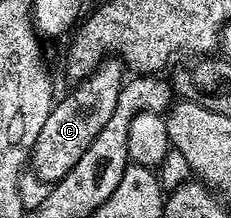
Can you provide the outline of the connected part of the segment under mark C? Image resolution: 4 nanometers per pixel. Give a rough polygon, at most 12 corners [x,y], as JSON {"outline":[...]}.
{"outline":[[107,58],[51,109],[31,150],[63,180],[117,110],[125,68]]}

